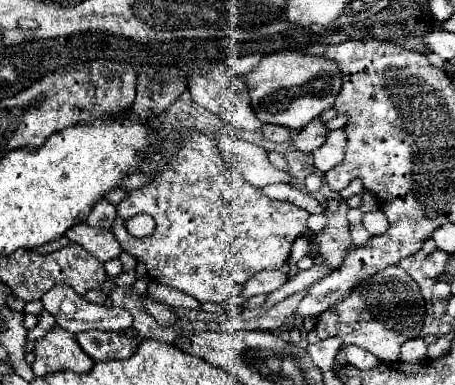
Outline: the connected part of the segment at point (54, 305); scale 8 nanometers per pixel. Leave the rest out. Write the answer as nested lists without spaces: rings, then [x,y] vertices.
[[[56,285],[50,289],[42,303],[44,309],[56,317],[56,323],[70,333],[88,329],[124,331],[132,325],[132,315],[126,309],[88,303],[82,295],[66,285]]]

